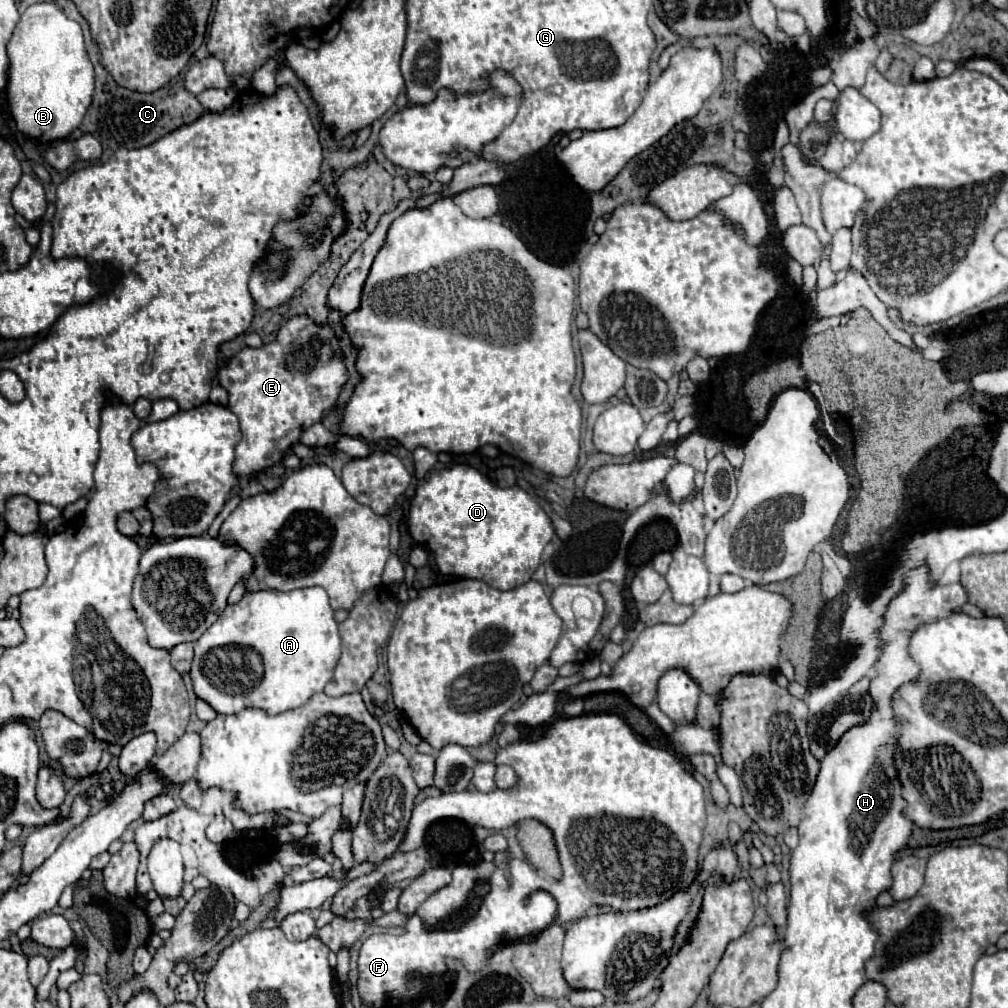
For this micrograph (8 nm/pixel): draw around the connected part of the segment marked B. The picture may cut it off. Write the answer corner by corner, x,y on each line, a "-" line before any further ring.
38,2
26,8
8,44
10,82
8,108
16,128
42,142
68,138
76,130
94,94
94,66
88,58
82,28
54,2

